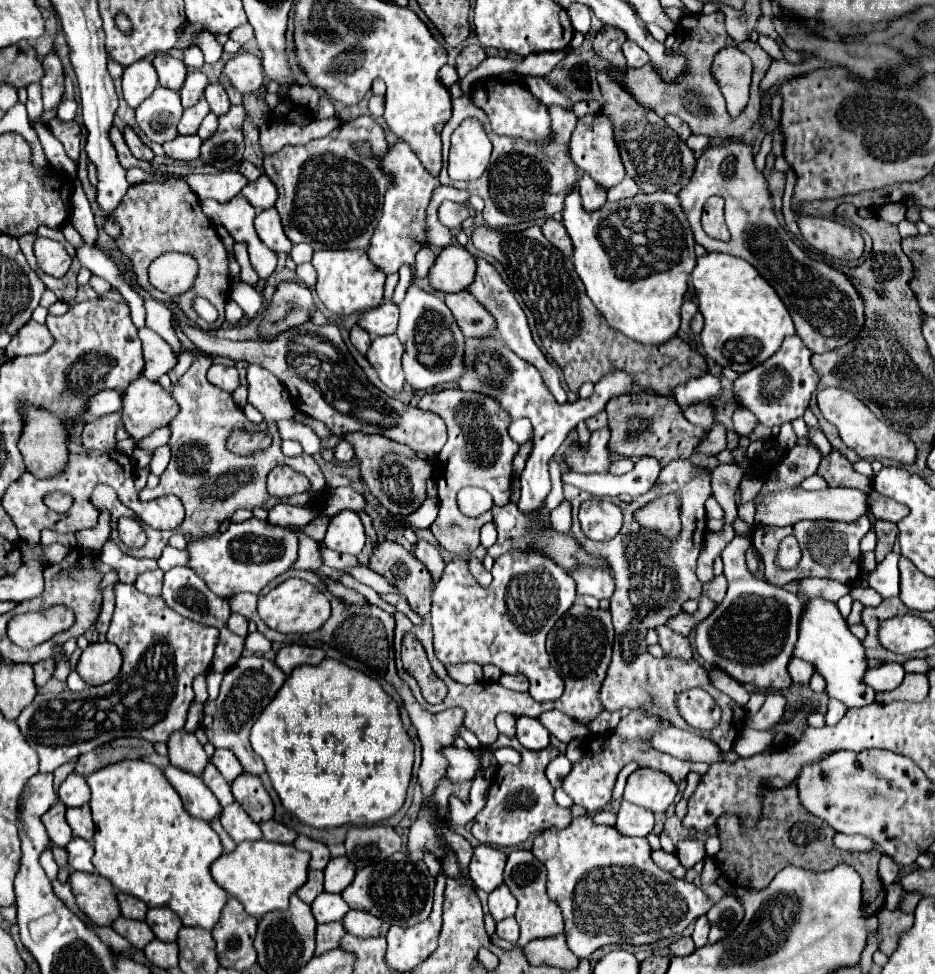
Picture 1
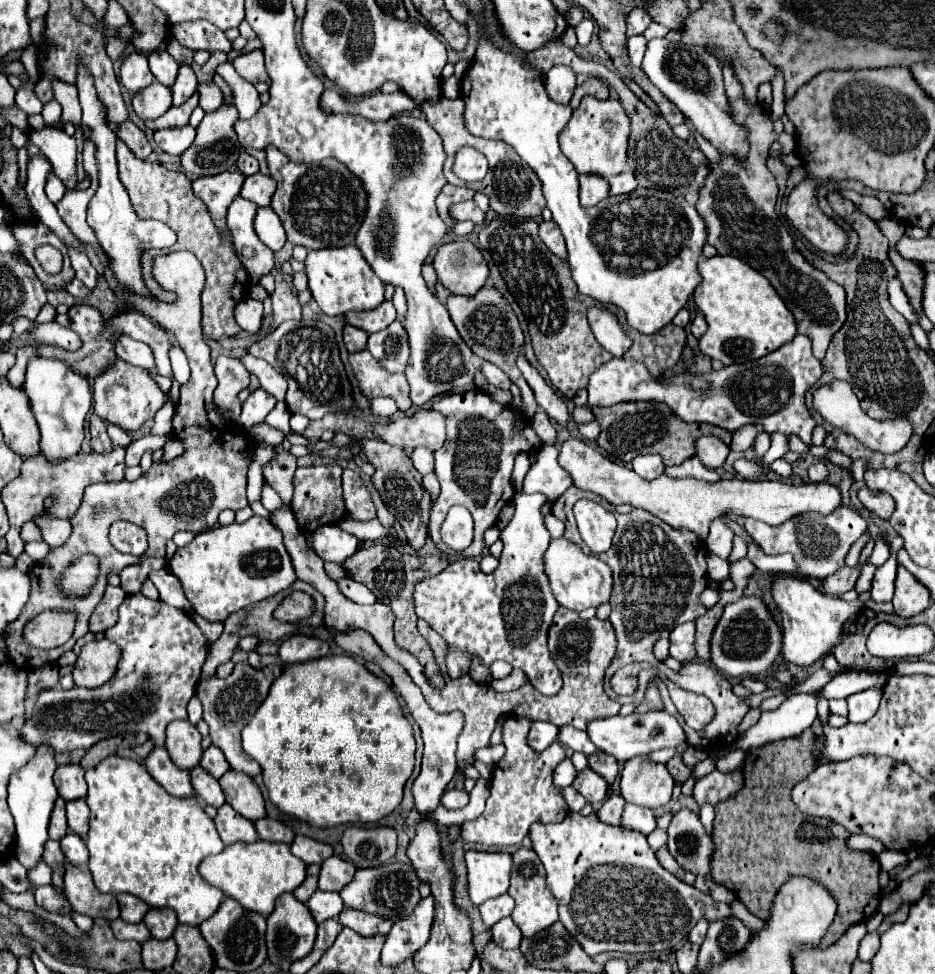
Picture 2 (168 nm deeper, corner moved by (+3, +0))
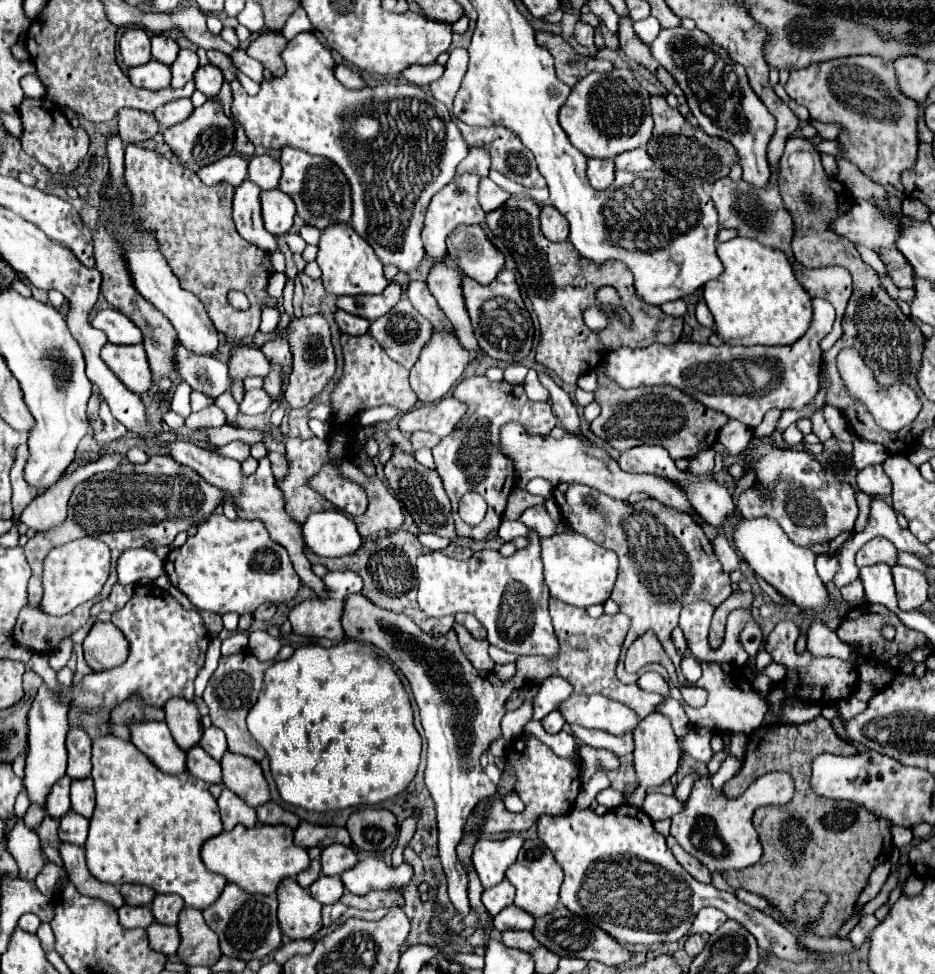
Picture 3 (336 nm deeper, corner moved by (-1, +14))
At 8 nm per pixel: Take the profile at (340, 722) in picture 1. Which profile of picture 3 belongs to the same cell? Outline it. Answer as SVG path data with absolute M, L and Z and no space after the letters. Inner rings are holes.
M354 641L332 648L302 646L292 658L274 662L264 672L264 690L248 712L248 730L270 758L282 800L312 812L374 806L390 800L406 790L420 764L422 740L414 728L410 698L400 678L386 660L374 658L368 646Z

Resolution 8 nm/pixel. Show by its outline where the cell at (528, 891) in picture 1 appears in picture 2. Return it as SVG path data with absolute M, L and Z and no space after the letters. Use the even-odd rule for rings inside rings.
M518 848L516 852L512 852L512 860L514 862L512 862L510 888L508 888L508 894L516 900L512 920L520 928L522 936L528 938L528 936L534 936L536 932L552 926L558 920L558 904L556 904L556 898L546 888L544 866L532 848Z

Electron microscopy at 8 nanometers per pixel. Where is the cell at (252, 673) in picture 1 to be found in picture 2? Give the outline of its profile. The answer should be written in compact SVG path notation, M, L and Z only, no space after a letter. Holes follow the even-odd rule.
M240 662L234 666L234 672L228 678L214 676L208 680L200 680L196 686L196 696L200 698L200 702L204 706L204 722L210 726L212 744L224 752L230 768L236 772L244 772L248 776L260 774L260 764L256 764L256 760L252 760L242 750L240 732L252 720L252 716L256 714L260 704L266 700L268 690L270 690L272 682L280 676L280 672L282 672L280 666L254 668L248 662Z

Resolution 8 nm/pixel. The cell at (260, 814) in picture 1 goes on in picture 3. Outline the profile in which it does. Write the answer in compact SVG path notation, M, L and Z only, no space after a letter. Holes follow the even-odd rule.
M226 752L220 764L224 786L234 794L240 794L240 798L244 798L244 802L248 802L252 808L258 808L270 800L268 782L256 760Z

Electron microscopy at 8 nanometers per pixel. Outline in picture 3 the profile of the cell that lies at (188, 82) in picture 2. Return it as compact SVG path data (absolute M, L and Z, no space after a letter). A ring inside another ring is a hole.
M188 48L180 50L176 62L170 66L170 70L172 70L172 82L170 82L170 86L172 88L182 88L186 82L192 80L196 68L198 68L198 56L196 56L196 52L188 50Z

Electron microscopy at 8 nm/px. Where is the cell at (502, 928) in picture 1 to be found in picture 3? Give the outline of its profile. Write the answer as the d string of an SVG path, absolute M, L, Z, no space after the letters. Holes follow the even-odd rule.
M514 904L494 916L494 928L502 932L504 930L532 930L532 926L534 926L534 918Z

